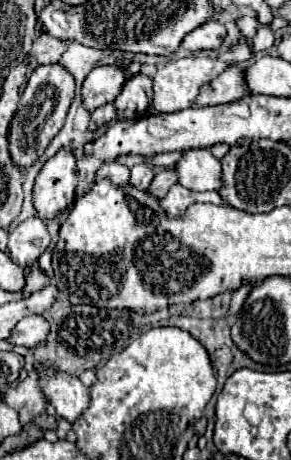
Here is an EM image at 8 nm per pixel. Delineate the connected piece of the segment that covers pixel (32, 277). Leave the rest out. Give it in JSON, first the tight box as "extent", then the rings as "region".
{"extent":[23,266,49,294],"region":[[[33,266],[27,270],[27,286],[23,288],[23,294],[31,294],[35,290],[41,290],[47,284],[49,284],[49,278],[43,274],[43,270],[39,266]]]}

